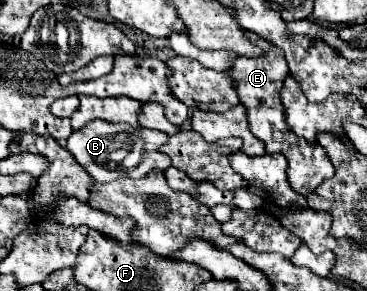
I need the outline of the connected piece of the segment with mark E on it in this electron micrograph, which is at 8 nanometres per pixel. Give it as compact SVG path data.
M247 33L247 35L251 37L251 41L261 45L261 49L265 53L261 57L237 57L235 65L231 69L231 79L235 81L239 99L247 109L251 131L255 133L255 137L259 137L265 143L267 153L283 153L287 157L287 161L289 161L287 177L289 177L293 191L297 191L299 195L309 195L311 191L315 191L315 187L319 183L329 179L335 173L335 169L333 169L325 149L321 149L317 143L303 141L303 137L295 137L295 133L291 133L291 127L285 121L285 109L281 105L279 91L281 91L285 79L289 77L289 69L287 69L283 51L277 49L275 45L271 45L269 41L257 37L255 33Z

